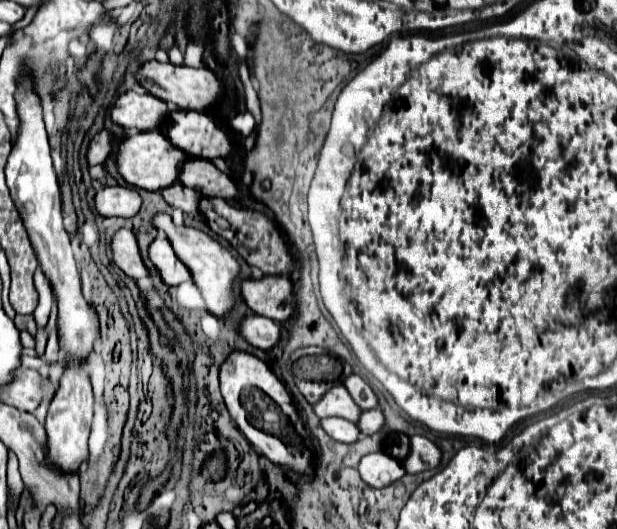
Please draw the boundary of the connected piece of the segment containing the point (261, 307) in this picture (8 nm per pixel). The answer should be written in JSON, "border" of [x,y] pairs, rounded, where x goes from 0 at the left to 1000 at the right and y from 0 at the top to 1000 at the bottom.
{"border":[[[428,522],[425,529],[392,533],[399,575],[421,597],[464,609],[480,590],[476,537],[467,522]]]}

